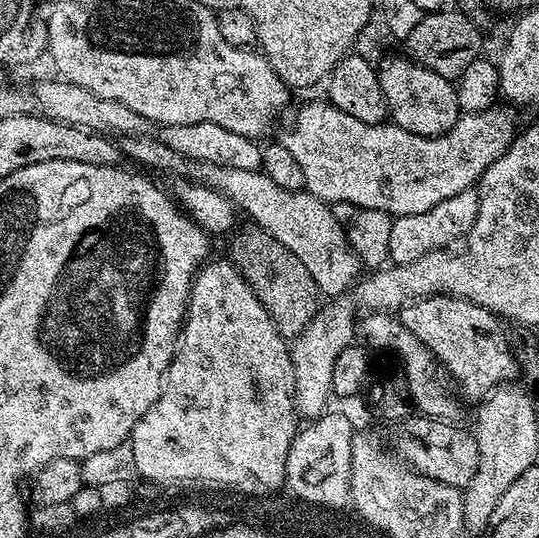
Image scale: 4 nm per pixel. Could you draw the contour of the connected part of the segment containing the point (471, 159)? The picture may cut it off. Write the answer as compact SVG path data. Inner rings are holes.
M309 101L297 113L283 144L295 155L303 171L305 189L321 201L342 201L356 205L358 209L382 209L393 217L419 215L419 211L431 211L435 203L459 195L459 191L474 188L480 182L483 171L509 150L519 126L513 122L512 108L494 107L482 113L462 113L457 122L443 135L424 137L411 131L403 131L392 123L372 125L355 119L334 105L321 101Z

